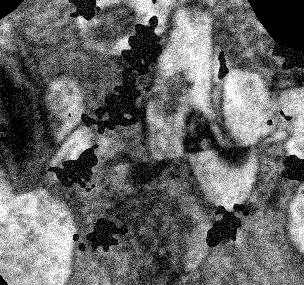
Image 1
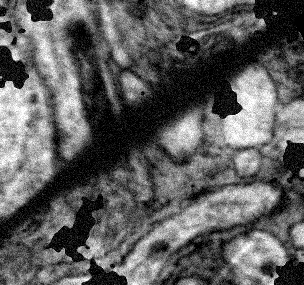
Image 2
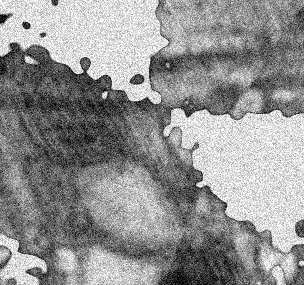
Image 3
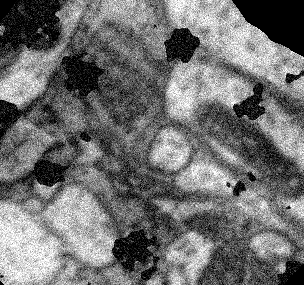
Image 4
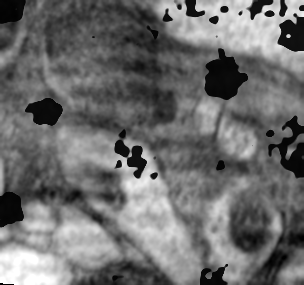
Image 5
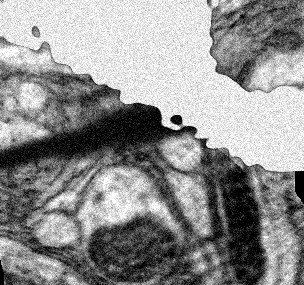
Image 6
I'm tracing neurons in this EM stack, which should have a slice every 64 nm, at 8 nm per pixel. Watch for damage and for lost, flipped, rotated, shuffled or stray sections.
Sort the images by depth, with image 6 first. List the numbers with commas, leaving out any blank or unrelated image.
6, 4, 2, 3, 5, 1

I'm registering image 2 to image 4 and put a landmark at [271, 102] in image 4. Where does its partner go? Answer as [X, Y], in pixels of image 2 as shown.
[54, 115]

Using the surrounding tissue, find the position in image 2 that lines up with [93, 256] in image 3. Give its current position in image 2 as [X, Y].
[236, 142]

